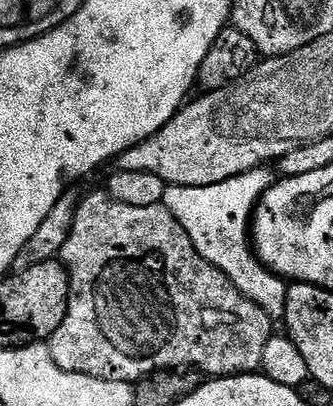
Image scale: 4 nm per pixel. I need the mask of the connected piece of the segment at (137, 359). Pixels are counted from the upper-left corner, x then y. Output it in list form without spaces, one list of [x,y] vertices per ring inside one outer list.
[[[104,189],[97,190],[86,198],[82,197],[77,203],[75,220],[71,224],[71,236],[67,236],[67,244],[63,244],[59,261],[69,271],[69,307],[63,324],[59,324],[59,328],[49,337],[47,345],[51,352],[51,360],[55,360],[55,364],[63,368],[63,372],[75,372],[92,378],[133,384],[156,370],[192,368],[202,375],[205,373],[205,376],[232,376],[260,371],[263,348],[267,348],[267,340],[275,336],[274,319],[269,318],[267,312],[259,308],[259,304],[243,296],[243,292],[239,292],[239,288],[231,284],[231,280],[224,272],[207,260],[203,260],[203,256],[199,256],[195,244],[191,244],[191,236],[183,232],[183,224],[179,224],[179,220],[171,216],[165,205],[131,208],[131,204],[119,204],[119,200],[112,198]]]

